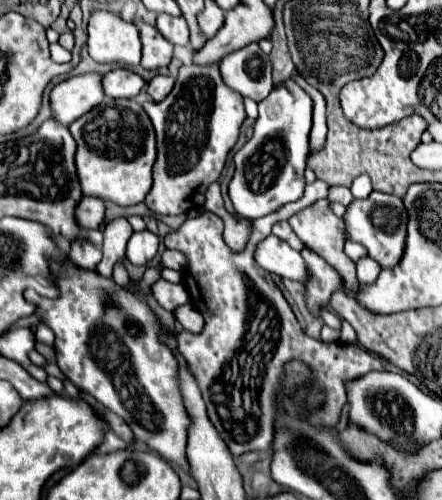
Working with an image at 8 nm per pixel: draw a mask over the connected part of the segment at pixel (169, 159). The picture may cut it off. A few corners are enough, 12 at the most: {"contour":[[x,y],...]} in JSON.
{"contour":[[217,63],[183,65],[147,101],[147,207],[201,207],[245,119]]}

